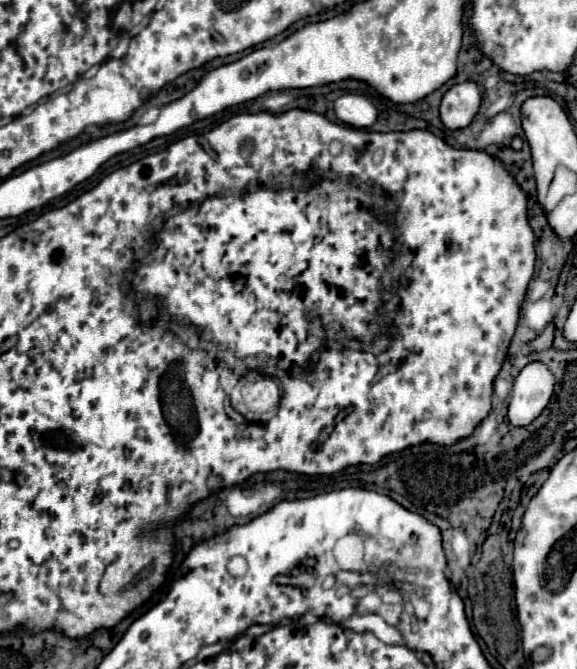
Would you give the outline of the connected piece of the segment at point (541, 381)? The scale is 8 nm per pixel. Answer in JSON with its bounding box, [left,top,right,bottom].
[508,361,554,427]

